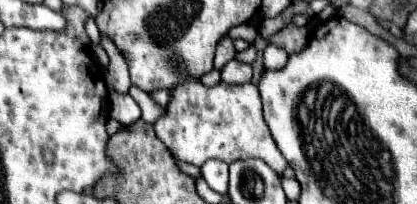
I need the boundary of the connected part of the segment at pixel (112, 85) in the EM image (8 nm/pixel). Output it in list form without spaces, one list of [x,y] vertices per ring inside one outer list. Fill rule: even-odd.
[[[101,38],[101,46],[109,54],[109,68],[107,68],[107,76],[105,76],[107,90],[127,94],[131,88],[131,80],[129,80],[129,70],[127,70],[125,58],[119,54],[119,50],[113,42],[107,42],[105,38]]]

